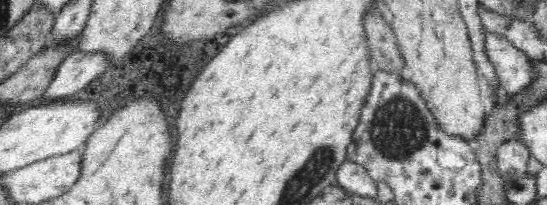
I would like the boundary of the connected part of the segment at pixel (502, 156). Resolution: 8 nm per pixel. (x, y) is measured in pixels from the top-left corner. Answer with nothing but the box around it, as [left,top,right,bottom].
[497,142,531,181]

